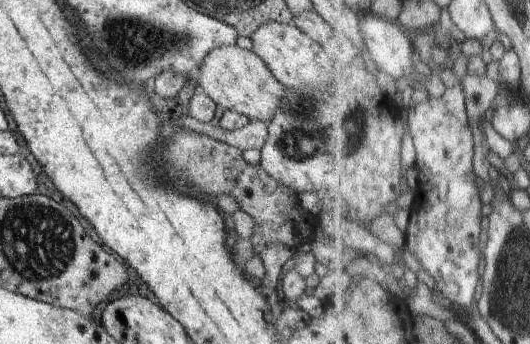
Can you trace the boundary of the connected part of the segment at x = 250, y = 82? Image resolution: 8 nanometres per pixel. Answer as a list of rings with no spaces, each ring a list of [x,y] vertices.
[[[225,45],[209,51],[195,74],[198,90],[205,92],[221,110],[237,111],[250,120],[269,122],[285,97],[286,87],[253,50]]]

